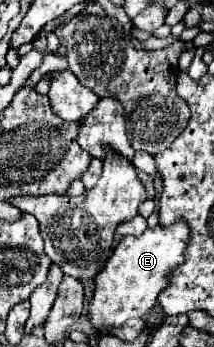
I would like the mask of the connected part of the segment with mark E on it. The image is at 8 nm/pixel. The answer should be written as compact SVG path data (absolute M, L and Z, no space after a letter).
M175 220L171 226L155 226L147 228L141 236L137 238L123 238L117 248L113 250L111 258L107 260L103 272L97 274L95 278L95 296L89 302L89 320L97 330L103 330L105 326L123 326L131 318L143 318L155 304L163 288L169 286L171 272L175 266L185 262L185 246L189 240L189 224L185 220Z

